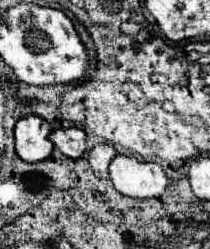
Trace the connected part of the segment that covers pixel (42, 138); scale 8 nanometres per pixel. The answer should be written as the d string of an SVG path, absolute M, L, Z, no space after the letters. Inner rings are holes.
M26 115L16 123L16 153L20 159L28 163L44 161L52 155L54 145L48 139L52 133L52 125L38 115Z

